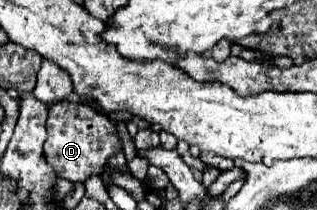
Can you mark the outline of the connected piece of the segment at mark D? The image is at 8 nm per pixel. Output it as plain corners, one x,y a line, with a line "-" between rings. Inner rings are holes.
58,101
48,107
48,139
44,143
44,155
56,169
58,177
68,181
84,181
94,173
104,173
108,157
120,151
120,139
116,135
116,123
106,115
96,113
88,105

